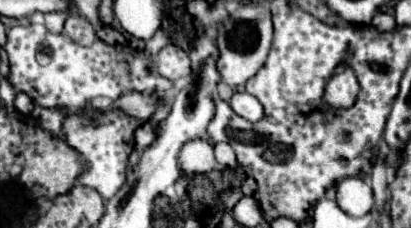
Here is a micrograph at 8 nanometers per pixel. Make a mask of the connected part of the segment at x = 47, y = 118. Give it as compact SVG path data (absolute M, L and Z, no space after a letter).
M36 107L36 111L32 115L38 119L38 123L40 123L42 129L50 131L58 139L66 139L64 131L62 131L62 123L66 119L66 109L64 107L52 107L52 109Z

